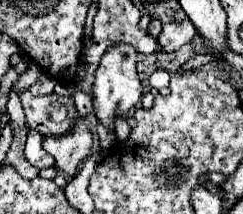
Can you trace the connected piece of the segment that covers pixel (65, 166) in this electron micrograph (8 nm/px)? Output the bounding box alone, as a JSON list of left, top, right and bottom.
[43,120,93,176]

